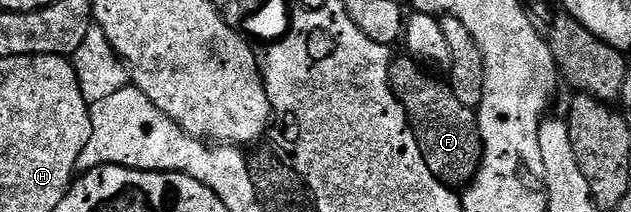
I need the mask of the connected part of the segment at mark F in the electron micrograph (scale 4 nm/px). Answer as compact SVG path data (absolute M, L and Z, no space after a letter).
M402 54L389 63L388 81L406 110L408 124L418 142L418 150L422 150L426 166L430 166L434 178L456 190L474 179L484 160L480 118L477 109L458 102L451 83L444 81L443 84L423 71L428 73L412 56Z

